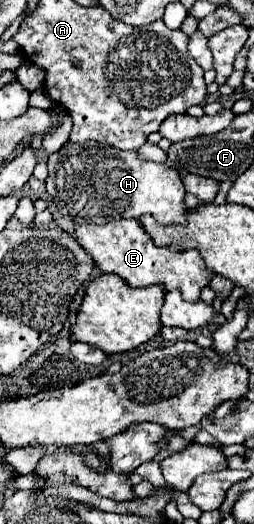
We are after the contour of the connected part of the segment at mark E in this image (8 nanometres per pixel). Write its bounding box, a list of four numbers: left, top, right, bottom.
[76,219,214,303]

